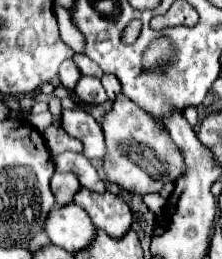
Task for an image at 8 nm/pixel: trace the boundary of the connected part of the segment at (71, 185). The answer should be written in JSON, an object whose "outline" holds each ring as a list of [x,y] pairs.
{"outline":[[[57,171],[51,177],[51,191],[53,191],[55,199],[57,199],[57,205],[61,205],[61,207],[69,205],[79,189],[81,189],[79,179],[75,175],[71,175],[71,173],[59,173]]]}

